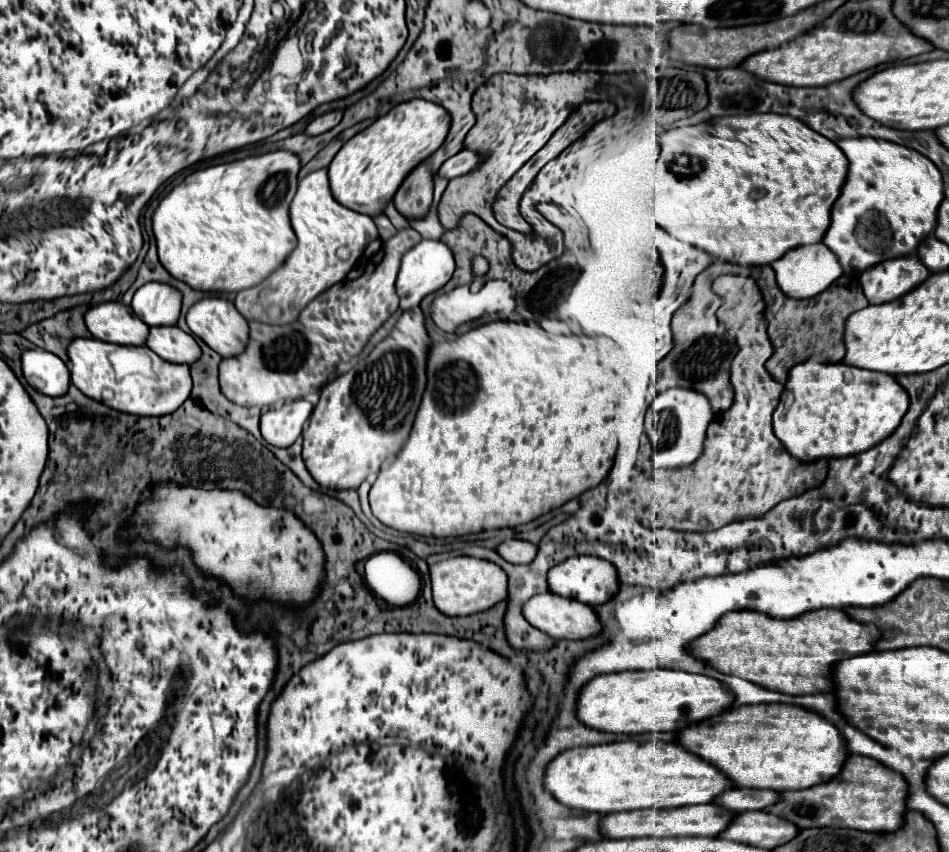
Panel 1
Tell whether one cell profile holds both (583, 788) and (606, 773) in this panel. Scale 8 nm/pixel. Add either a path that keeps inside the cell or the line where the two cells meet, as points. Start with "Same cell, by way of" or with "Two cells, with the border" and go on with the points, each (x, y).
Same cell, by way of (595, 782)

